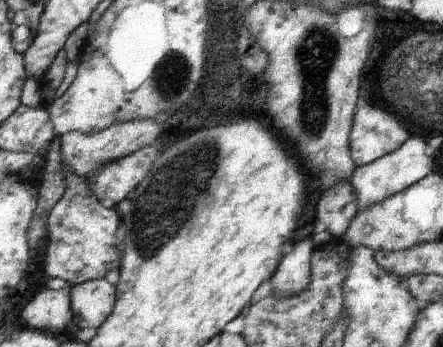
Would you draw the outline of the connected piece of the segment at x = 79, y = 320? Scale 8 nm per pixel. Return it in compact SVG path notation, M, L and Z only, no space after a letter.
M107 279L70 286L72 322L81 329L97 329L112 314L116 287Z

